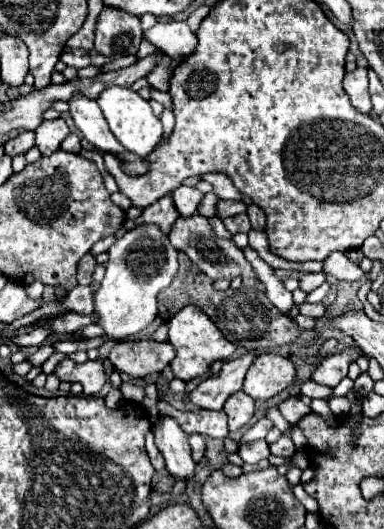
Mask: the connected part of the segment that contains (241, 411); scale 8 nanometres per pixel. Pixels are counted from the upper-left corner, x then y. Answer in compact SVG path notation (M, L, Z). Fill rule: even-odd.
M238 391L234 393L234 397L230 397L230 401L226 401L224 413L228 415L228 429L230 433L234 433L236 429L244 427L252 419L254 401L244 391Z

